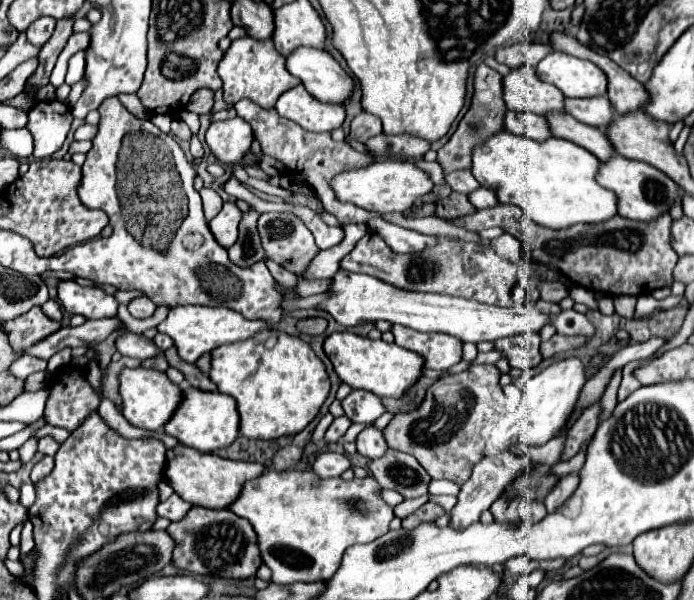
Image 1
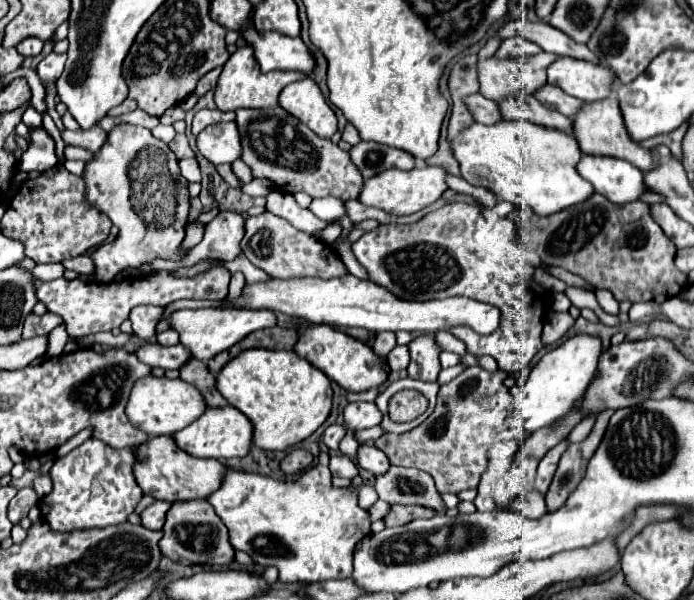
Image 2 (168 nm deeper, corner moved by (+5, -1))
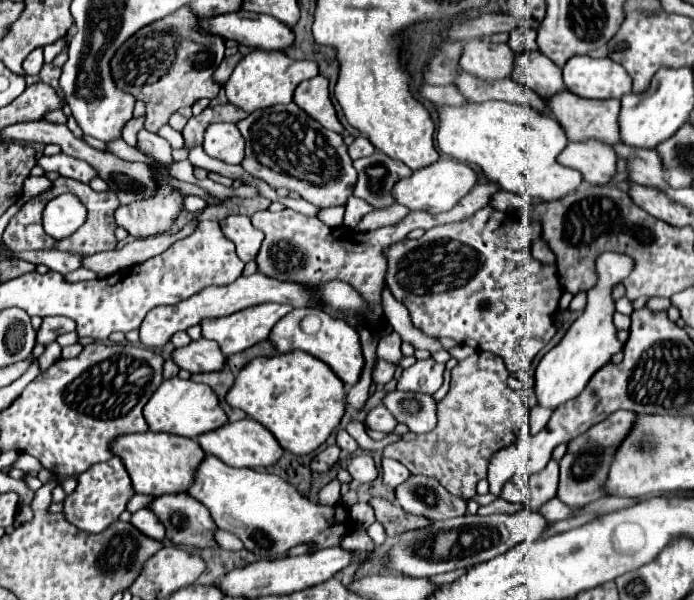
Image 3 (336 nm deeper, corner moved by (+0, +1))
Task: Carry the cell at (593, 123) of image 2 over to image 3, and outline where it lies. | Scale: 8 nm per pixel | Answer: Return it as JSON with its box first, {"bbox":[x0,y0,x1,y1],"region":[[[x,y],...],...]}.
{"bbox":[548,91,620,145],"region":[[[570,91],[558,93],[548,99],[552,115],[558,119],[558,123],[566,129],[566,135],[570,141],[588,141],[596,139],[606,145],[618,145],[620,139],[620,127],[618,127],[618,113],[620,113],[620,99],[582,99]]]}

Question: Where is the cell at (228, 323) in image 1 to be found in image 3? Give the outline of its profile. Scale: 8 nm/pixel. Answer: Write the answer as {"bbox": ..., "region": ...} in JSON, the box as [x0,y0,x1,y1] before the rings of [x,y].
{"bbox":[202,303,292,355],"region":[[[262,303],[258,307],[248,307],[248,309],[242,309],[238,313],[232,313],[228,317],[212,317],[212,319],[206,319],[202,321],[202,337],[206,339],[212,339],[218,343],[218,347],[222,349],[224,355],[232,355],[232,353],[240,353],[248,347],[252,347],[254,343],[258,341],[264,341],[272,327],[286,315],[290,313],[292,307],[290,305],[280,305],[280,303]]]}

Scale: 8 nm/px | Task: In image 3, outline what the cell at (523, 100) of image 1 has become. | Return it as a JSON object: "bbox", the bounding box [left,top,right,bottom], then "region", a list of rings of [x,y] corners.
{"bbox":[460,39,516,81],"region":[[[480,39],[464,43],[464,53],[460,57],[460,67],[484,81],[506,79],[514,71],[516,53],[508,45],[496,45]]]}

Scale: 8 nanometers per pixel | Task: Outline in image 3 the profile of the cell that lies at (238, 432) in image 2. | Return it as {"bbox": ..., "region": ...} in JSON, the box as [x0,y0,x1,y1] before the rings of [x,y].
{"bbox":[196,417,284,467],"region":[[[250,417],[232,421],[232,423],[228,421],[226,425],[214,429],[214,431],[202,433],[196,441],[200,443],[200,447],[206,453],[220,457],[226,465],[232,465],[232,467],[268,467],[268,465],[276,463],[284,453],[282,447],[278,445],[278,441],[274,439],[274,435],[266,427],[262,427],[258,421],[252,421]]]}

